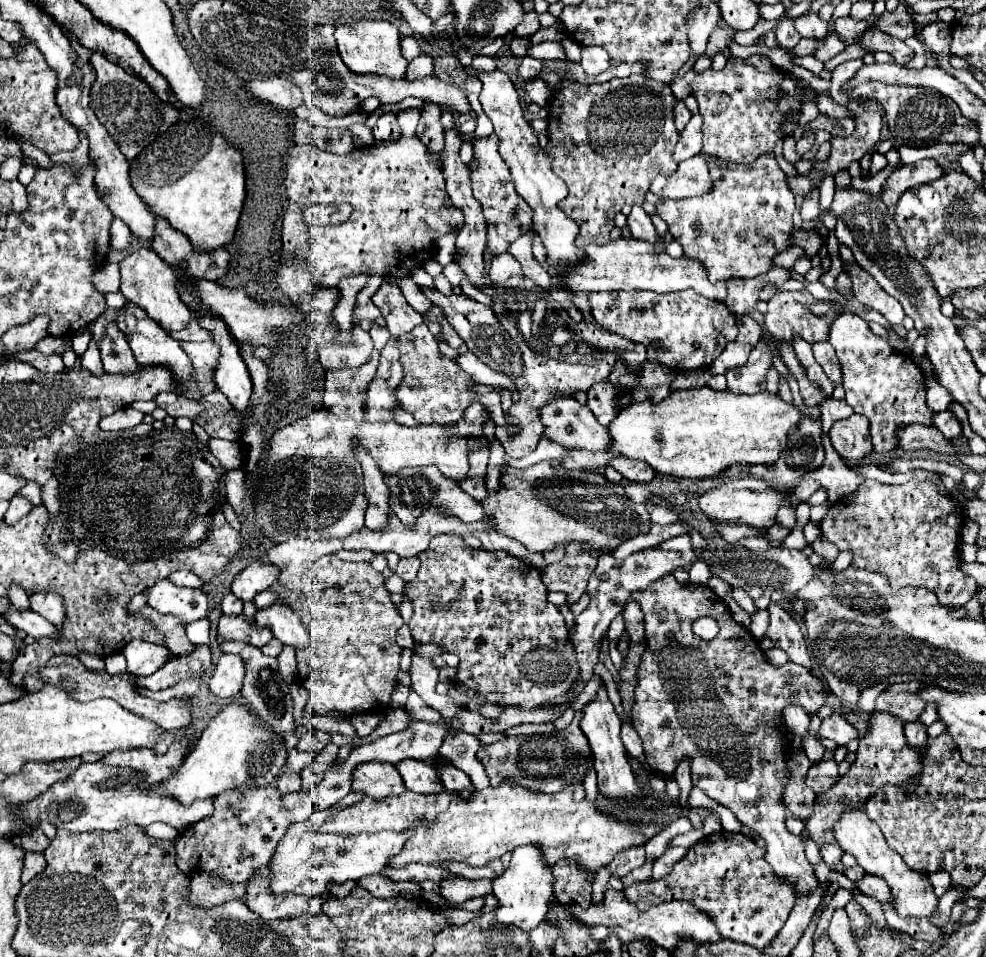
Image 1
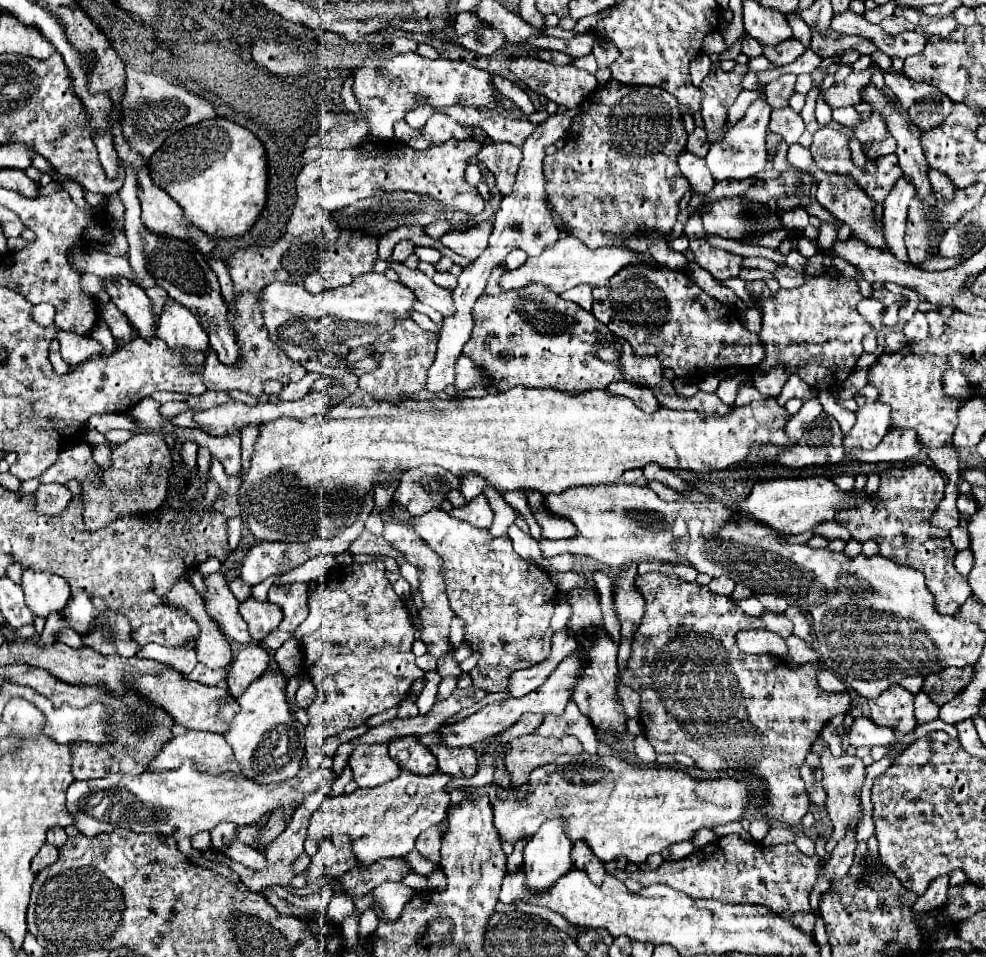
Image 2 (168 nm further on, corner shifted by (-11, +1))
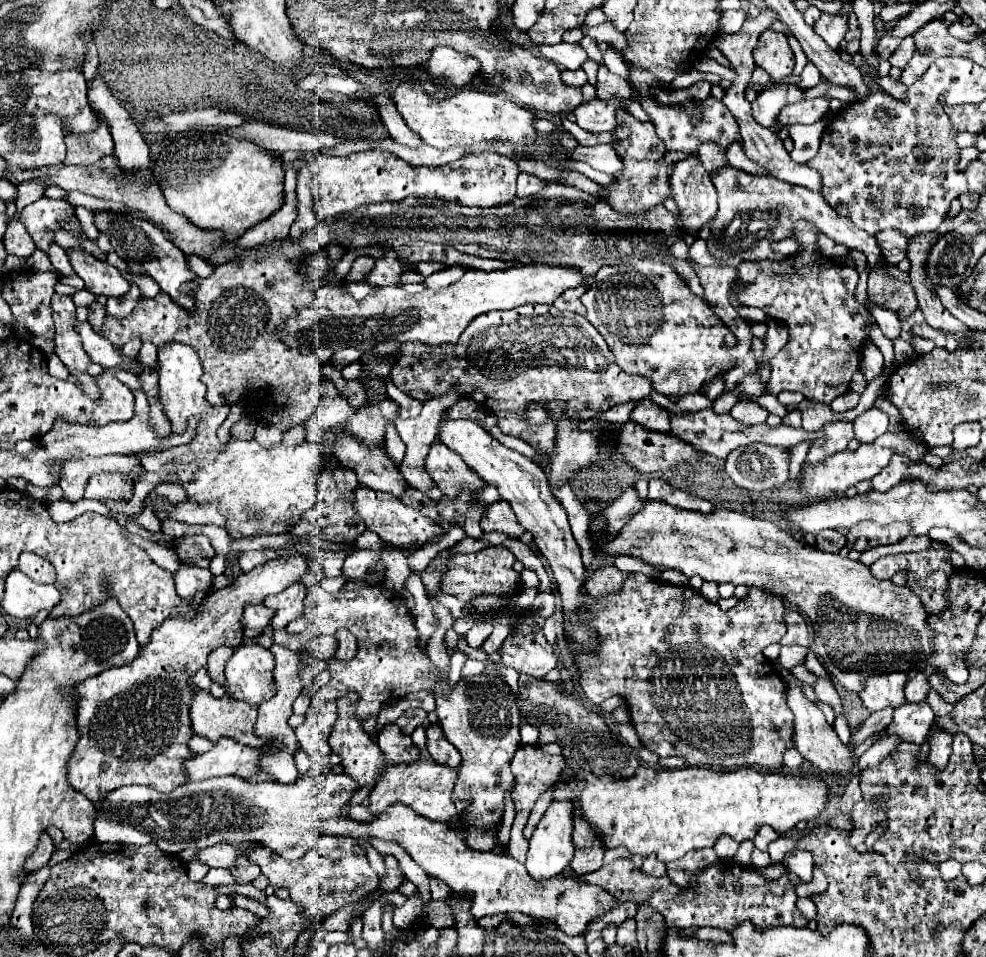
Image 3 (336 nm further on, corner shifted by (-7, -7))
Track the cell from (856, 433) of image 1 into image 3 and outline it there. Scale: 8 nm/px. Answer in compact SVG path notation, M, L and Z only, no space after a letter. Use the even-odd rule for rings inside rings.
M871 408L853 420L853 428L855 428L855 440L859 440L861 444L871 444L877 436L887 432L889 418L885 412Z

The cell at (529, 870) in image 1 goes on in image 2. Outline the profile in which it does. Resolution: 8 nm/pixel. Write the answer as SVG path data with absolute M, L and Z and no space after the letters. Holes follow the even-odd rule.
M561 818L549 820L535 836L529 838L525 846L523 864L527 886L533 892L545 892L573 868L573 860L569 856L573 842L569 840L565 828L567 824L563 824Z

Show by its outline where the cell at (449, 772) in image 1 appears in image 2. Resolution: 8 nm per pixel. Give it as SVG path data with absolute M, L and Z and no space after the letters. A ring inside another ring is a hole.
M435 744L431 754L437 758L439 770L453 778L473 776L477 770L477 754L473 748L447 748L445 744Z

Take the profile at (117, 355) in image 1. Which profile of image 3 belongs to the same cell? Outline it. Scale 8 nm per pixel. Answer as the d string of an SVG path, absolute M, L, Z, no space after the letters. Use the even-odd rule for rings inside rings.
M131 284L131 292L129 292L127 296L123 296L123 300L107 300L107 306L105 306L107 316L111 316L111 318L115 318L115 320L127 318L127 316L133 312L139 296L141 296L139 288L137 288L135 284Z

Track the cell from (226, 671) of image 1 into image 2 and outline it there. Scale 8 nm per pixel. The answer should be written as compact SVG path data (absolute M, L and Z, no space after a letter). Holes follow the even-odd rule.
M259 642L247 644L231 662L227 672L227 688L233 698L239 698L247 686L269 668L269 654Z

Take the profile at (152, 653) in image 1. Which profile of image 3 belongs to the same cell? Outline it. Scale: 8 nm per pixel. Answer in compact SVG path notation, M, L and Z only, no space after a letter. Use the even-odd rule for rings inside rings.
M201 668L201 670L197 670L193 676L191 676L191 682L199 688L199 690L209 690L209 686L211 686L211 678L207 676L207 670L205 668Z

